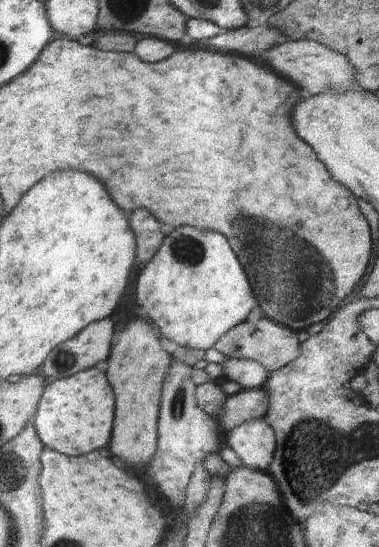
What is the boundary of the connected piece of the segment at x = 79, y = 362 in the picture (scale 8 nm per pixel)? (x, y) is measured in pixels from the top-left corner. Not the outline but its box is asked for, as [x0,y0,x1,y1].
[40,318,115,381]

